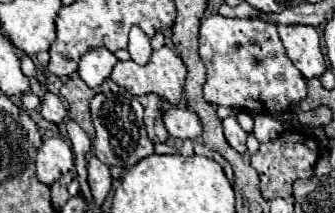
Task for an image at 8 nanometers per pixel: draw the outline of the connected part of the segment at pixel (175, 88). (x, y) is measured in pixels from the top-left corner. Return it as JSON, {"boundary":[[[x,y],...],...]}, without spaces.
{"boundary":[[[161,46],[159,50],[153,50],[151,60],[145,66],[135,64],[133,60],[121,60],[115,64],[113,72],[111,72],[111,80],[115,84],[119,84],[121,88],[125,88],[127,92],[135,94],[135,96],[143,96],[149,92],[159,94],[163,100],[169,100],[171,104],[179,104],[183,98],[183,86],[185,86],[185,64],[183,60],[177,56],[175,50],[171,50],[169,46]]]}

